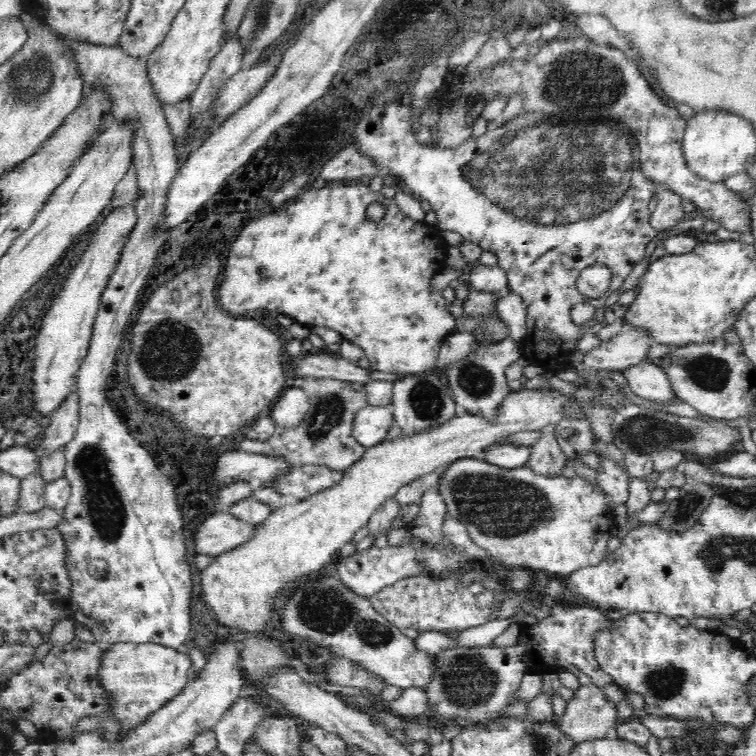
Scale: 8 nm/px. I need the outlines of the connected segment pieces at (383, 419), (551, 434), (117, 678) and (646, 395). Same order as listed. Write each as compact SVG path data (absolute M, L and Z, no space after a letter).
M367 405L355 417L353 435L365 447L384 441L395 424L392 406Z
M548 424L537 431L540 436L527 465L538 474L562 476L567 459L556 441L556 427L557 424Z
M116 643L106 646L106 656L102 660L100 681L112 697L110 714L120 722L120 731L112 734L117 737L141 723L152 711L174 698L187 685L192 670L192 660L184 649L174 649L158 643Z
M642 362L624 370L622 374L628 380L632 392L644 400L672 404L678 398L667 372L654 363Z

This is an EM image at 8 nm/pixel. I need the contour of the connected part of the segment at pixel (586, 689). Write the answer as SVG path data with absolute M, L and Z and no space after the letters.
M591 683L580 685L567 701L564 714L552 722L579 744L606 737L607 730L613 727L616 711L616 704L611 704L603 690Z

